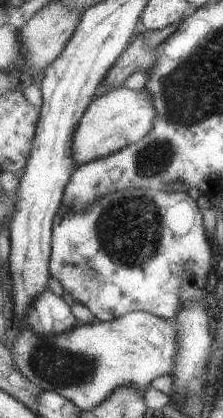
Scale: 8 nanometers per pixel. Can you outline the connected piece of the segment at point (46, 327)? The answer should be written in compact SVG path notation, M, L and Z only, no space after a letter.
M48 289L29 310L30 324L42 336L58 336L79 326L72 305L63 297Z

